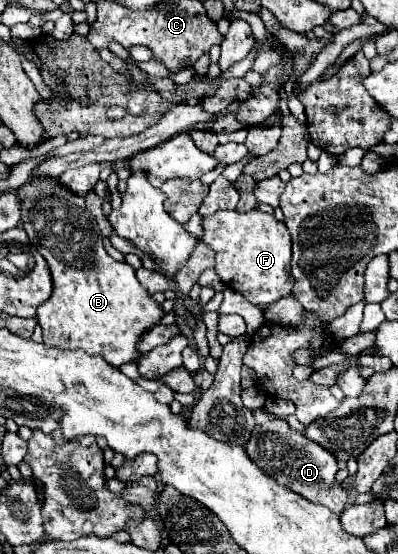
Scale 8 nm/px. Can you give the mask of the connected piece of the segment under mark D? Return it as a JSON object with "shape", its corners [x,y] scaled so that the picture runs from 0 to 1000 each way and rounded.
{"shape":[[[691,753],[666,767],[646,767],[626,800],[616,803],[626,825],[696,872],[731,879],[741,890],[761,894],[786,908],[807,908],[827,915],[837,926],[857,930],[872,915],[872,886],[857,875],[842,875],[842,854],[852,850],[842,825],[802,807],[796,800],[776,800],[751,778],[731,774],[711,756]]]}

